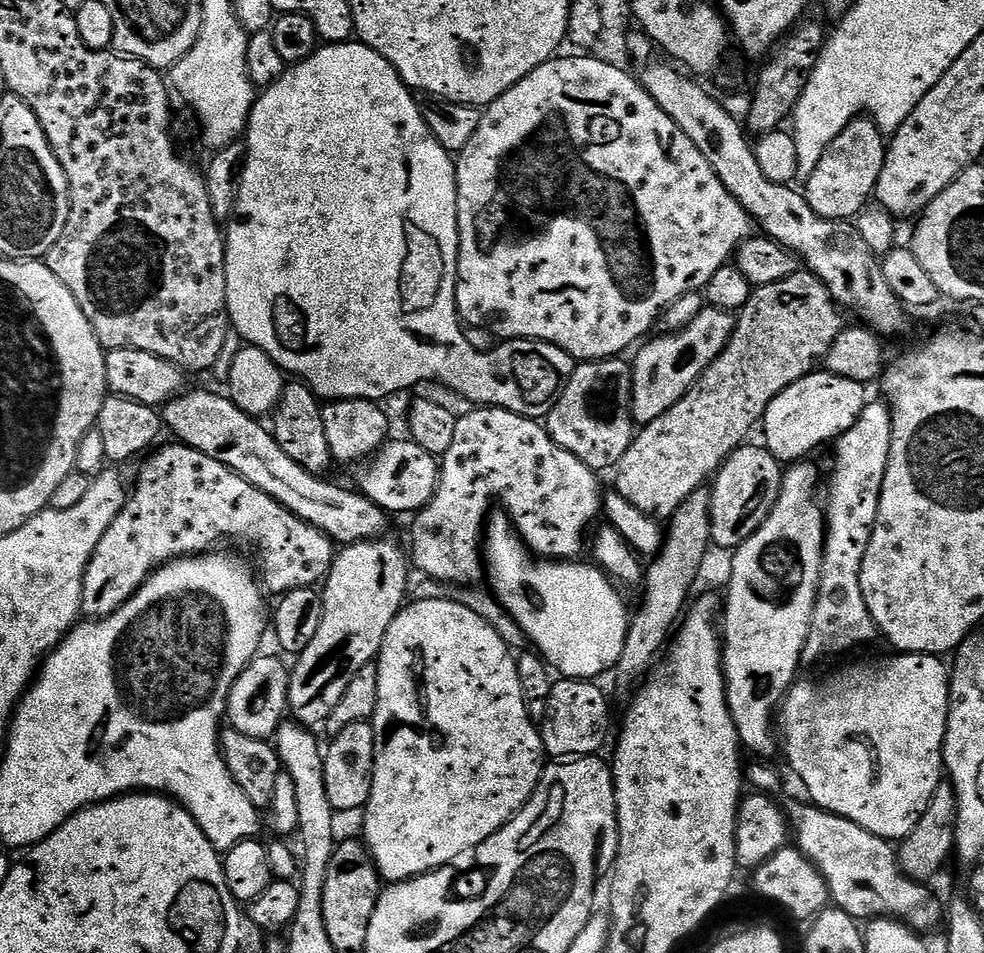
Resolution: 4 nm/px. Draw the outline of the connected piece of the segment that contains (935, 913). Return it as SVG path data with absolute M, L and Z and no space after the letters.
M811 802L804 804L787 805L786 815L790 825L791 835L794 837L795 847L809 860L822 874L828 887L831 903L840 908L857 922L867 922L873 918L891 918L907 924L913 932L925 934L932 932L942 924L942 904L934 893L928 889L927 883L912 880L904 875L900 869L897 856L898 852L889 841L878 834L870 834L870 830L862 830L854 822L836 816L832 812L825 812Z

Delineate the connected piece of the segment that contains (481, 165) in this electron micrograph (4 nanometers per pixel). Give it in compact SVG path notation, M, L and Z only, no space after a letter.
M593 54L564 55L557 55L555 58L547 60L542 66L538 66L533 72L526 74L526 78L522 78L522 82L510 86L510 90L506 90L506 94L502 94L493 104L483 109L478 122L478 130L474 130L474 138L470 138L470 142L466 142L466 146L455 157L458 234L460 235L458 266L456 267L456 310L459 312L460 319L465 325L474 328L487 328L488 331L493 332L498 338L544 340L547 344L553 344L562 350L566 350L566 354L570 354L572 359L577 362L606 360L619 357L621 354L624 354L628 347L631 349L637 342L643 341L653 331L651 328L658 324L667 308L675 300L682 298L688 292L700 292L703 290L710 282L710 278L714 278L714 274L718 274L718 270L723 264L729 263L733 259L740 243L748 239L750 235L750 229L748 229L750 217L748 211L736 201L734 194L730 194L730 190L726 190L726 186L722 186L722 182L718 178L718 174L714 174L710 162L706 162L706 158L702 158L702 150L698 150L698 146L694 146L694 142L690 142L690 138L686 138L686 134L682 134L682 130L678 130L678 126L672 121L670 114L662 111L658 106L658 102L654 102L654 98L650 98L648 91L642 87L639 79L633 73L631 76L630 73L624 72L625 69L623 67L610 66L609 63L600 61Z

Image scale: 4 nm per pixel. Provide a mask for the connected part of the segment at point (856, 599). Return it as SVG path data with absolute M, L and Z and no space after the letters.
M868 403L862 414L858 414L858 422L834 444L836 461L832 464L832 477L826 480L824 561L814 614L804 643L802 660L805 665L848 652L855 644L868 644L878 636L876 623L870 618L870 610L866 610L866 598L862 598L860 567L878 518L882 482L886 478L892 445L892 412L887 403L879 403Z

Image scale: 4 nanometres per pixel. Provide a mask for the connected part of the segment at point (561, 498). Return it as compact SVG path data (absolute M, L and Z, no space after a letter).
M476 406L468 411L472 412L466 413L465 416L461 415L457 419L454 426L454 442L450 442L450 450L446 450L446 454L439 461L440 480L436 484L436 493L433 494L430 502L424 508L415 513L413 520L416 521L412 524L412 552L410 548L411 563L413 565L416 563L424 571L423 575L429 580L441 580L444 584L455 584L457 586L479 585L480 580L482 580L482 533L486 528L486 517L493 507L493 505L491 506L492 500L501 500L505 504L501 505L506 509L512 523L515 524L520 539L528 545L537 557L559 562L575 561L579 557L576 555L583 548L585 551L586 537L589 535L588 523L595 516L599 517L602 512L602 487L600 488L599 482L596 481L597 473L586 467L578 458L574 458L574 454L570 454L570 450L562 450L562 446L558 446L558 442L554 442L554 438L548 433L547 427L540 420L531 420L529 416L519 416L505 408L491 406Z

